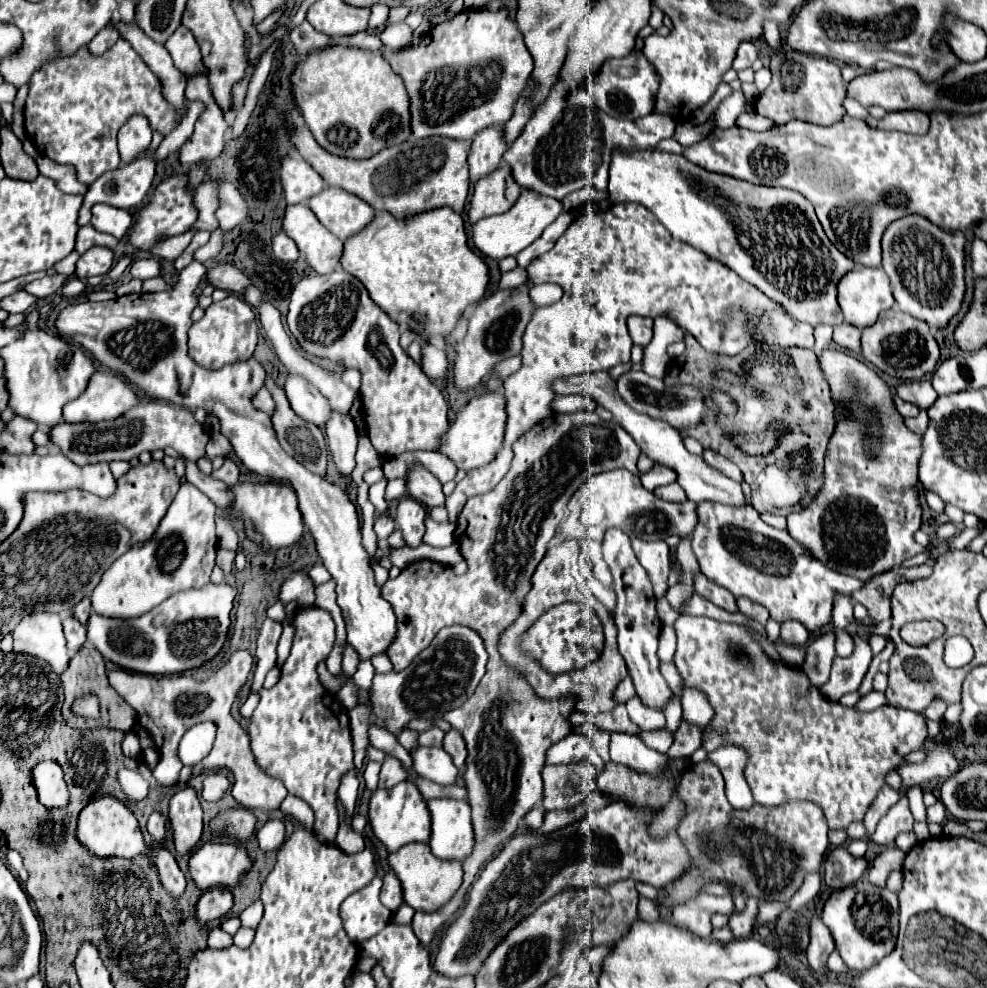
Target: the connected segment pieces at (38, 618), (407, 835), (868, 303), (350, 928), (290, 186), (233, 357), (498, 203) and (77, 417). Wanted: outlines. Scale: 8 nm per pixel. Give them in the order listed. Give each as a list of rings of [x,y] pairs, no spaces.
[[[36,612],[26,616],[26,620],[14,628],[12,636],[14,652],[46,660],[56,674],[62,674],[70,662],[62,632],[62,620],[58,614]]]
[[[400,782],[388,790],[376,790],[370,798],[368,818],[374,834],[384,842],[388,852],[396,852],[410,842],[430,842],[430,812],[424,796],[412,782]]]
[[[856,266],[838,284],[844,320],[856,328],[872,326],[880,312],[894,306],[892,286],[882,268]]]
[[[374,878],[370,884],[350,894],[340,906],[340,918],[346,934],[356,942],[366,942],[390,924],[392,912],[380,902],[382,878]]]
[[[286,156],[280,166],[280,176],[288,204],[306,204],[326,188],[320,174],[302,158]]]
[[[232,294],[220,302],[212,302],[206,308],[204,316],[192,324],[188,338],[190,338],[188,354],[202,368],[218,370],[226,364],[248,360],[258,342],[258,324],[256,324],[254,310],[250,308],[250,304],[244,298],[240,298],[236,294]]]
[[[510,166],[496,168],[494,172],[490,172],[488,176],[480,178],[474,184],[474,196],[470,200],[470,212],[468,212],[470,222],[474,224],[484,216],[506,212],[518,200],[520,192],[522,188],[512,178]]]
[[[94,372],[86,390],[64,406],[66,422],[100,422],[112,420],[138,404],[136,392],[118,376],[108,372]]]

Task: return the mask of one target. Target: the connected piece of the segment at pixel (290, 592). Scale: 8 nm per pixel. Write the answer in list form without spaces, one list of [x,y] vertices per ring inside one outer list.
[[[294,572],[282,586],[280,600],[300,600],[300,606],[314,606],[316,594],[314,594],[314,584],[310,578],[306,578],[308,572]]]

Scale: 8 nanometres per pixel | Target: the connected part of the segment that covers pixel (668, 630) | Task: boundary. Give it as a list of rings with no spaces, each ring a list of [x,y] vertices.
[[[664,626],[660,632],[660,648],[658,648],[658,658],[662,662],[672,662],[676,652],[676,638],[674,638],[674,628]]]

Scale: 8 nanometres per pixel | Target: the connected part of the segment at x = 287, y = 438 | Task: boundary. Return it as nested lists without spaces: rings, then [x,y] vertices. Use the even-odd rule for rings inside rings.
[[[266,376],[264,386],[272,392],[272,398],[274,398],[274,404],[276,404],[276,410],[270,418],[272,418],[272,426],[274,426],[274,432],[276,432],[276,438],[278,438],[280,446],[284,448],[286,454],[290,454],[294,460],[298,460],[310,472],[314,472],[318,476],[324,476],[326,474],[326,462],[328,462],[328,446],[326,446],[324,432],[316,424],[310,424],[310,422],[302,420],[300,416],[296,416],[296,412],[288,404],[288,398],[286,398],[284,390],[278,388],[276,382],[270,376]]]

